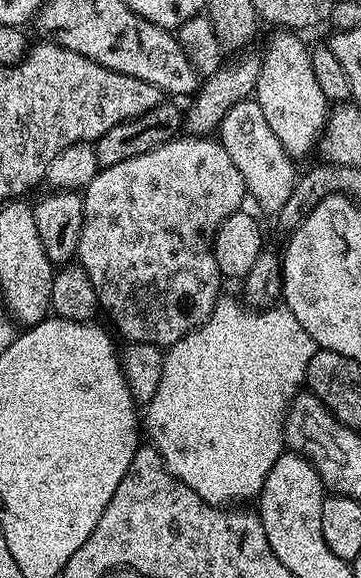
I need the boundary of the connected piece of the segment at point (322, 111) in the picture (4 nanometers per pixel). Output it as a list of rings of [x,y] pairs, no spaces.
[[[291,30],[277,32],[270,38],[261,56],[255,93],[259,110],[263,110],[263,118],[267,118],[267,126],[271,126],[283,150],[287,150],[287,154],[294,158],[305,156],[318,147],[331,111],[330,101],[320,90],[312,70],[310,45],[305,45],[299,37],[296,31]]]

